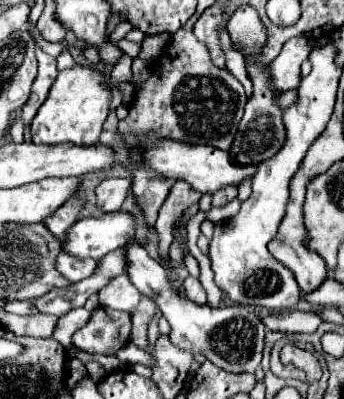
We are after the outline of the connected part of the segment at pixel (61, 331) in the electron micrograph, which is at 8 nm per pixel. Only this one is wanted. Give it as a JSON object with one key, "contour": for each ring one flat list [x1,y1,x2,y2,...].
{"contour":[[78,308,78,310,70,310,68,314,60,316,58,322,56,322,56,328,54,328,54,334,52,338,58,340,64,348,72,348,72,334,82,328,90,318,90,312,84,310,84,308]]}

